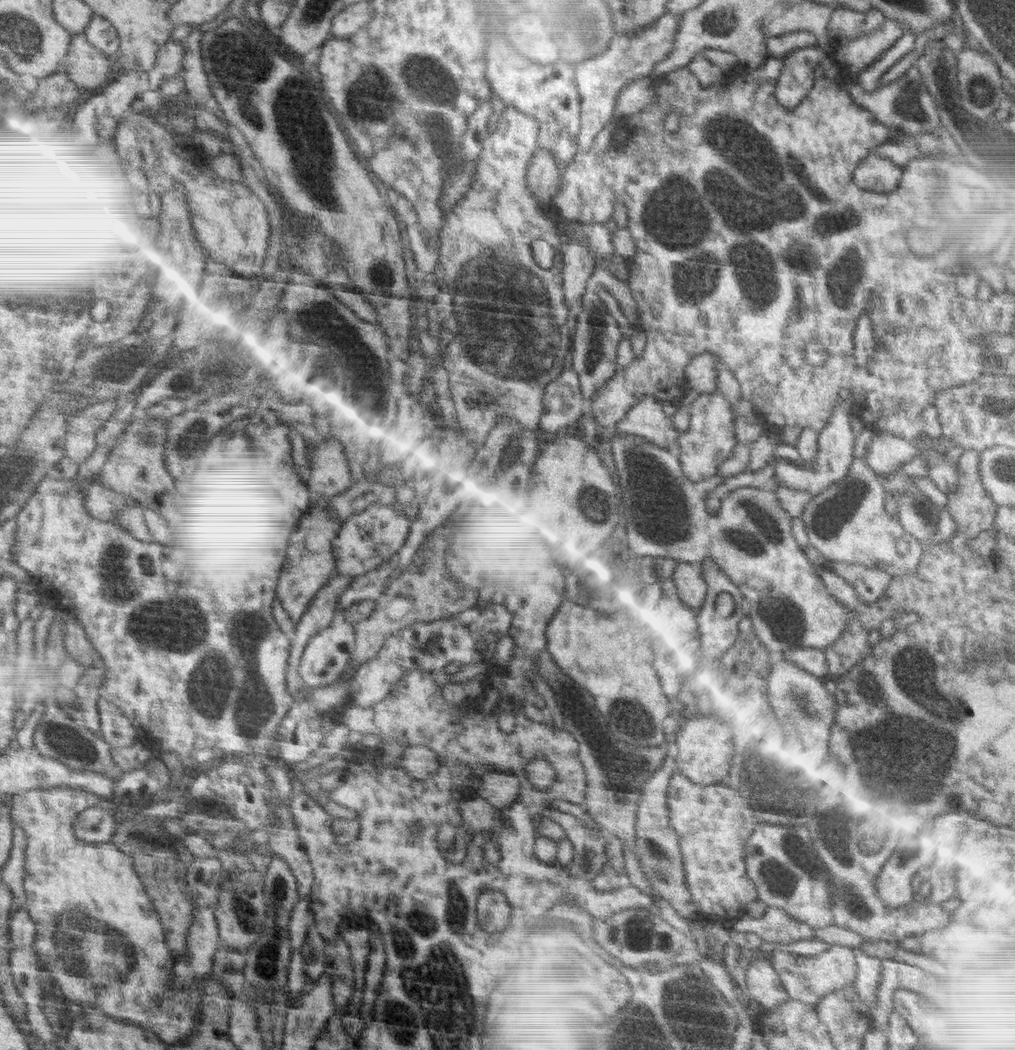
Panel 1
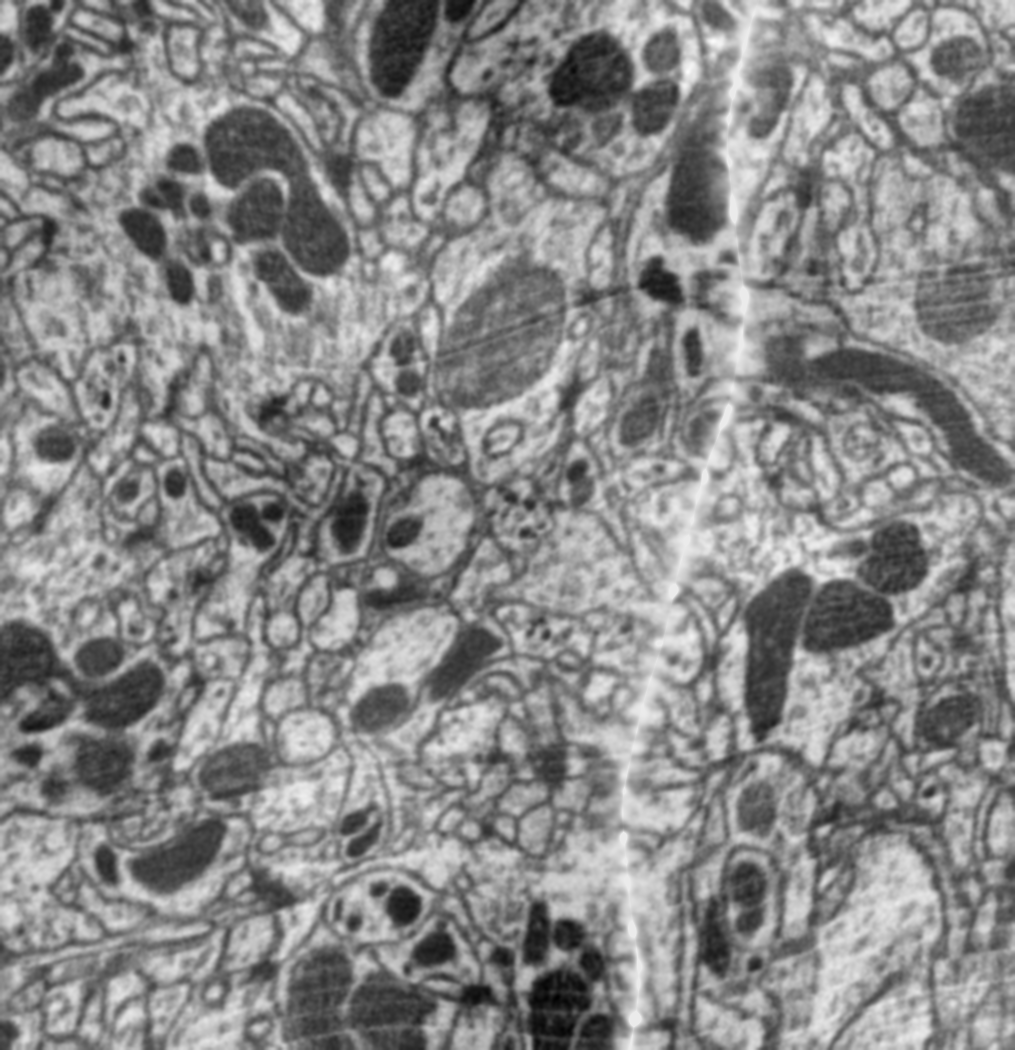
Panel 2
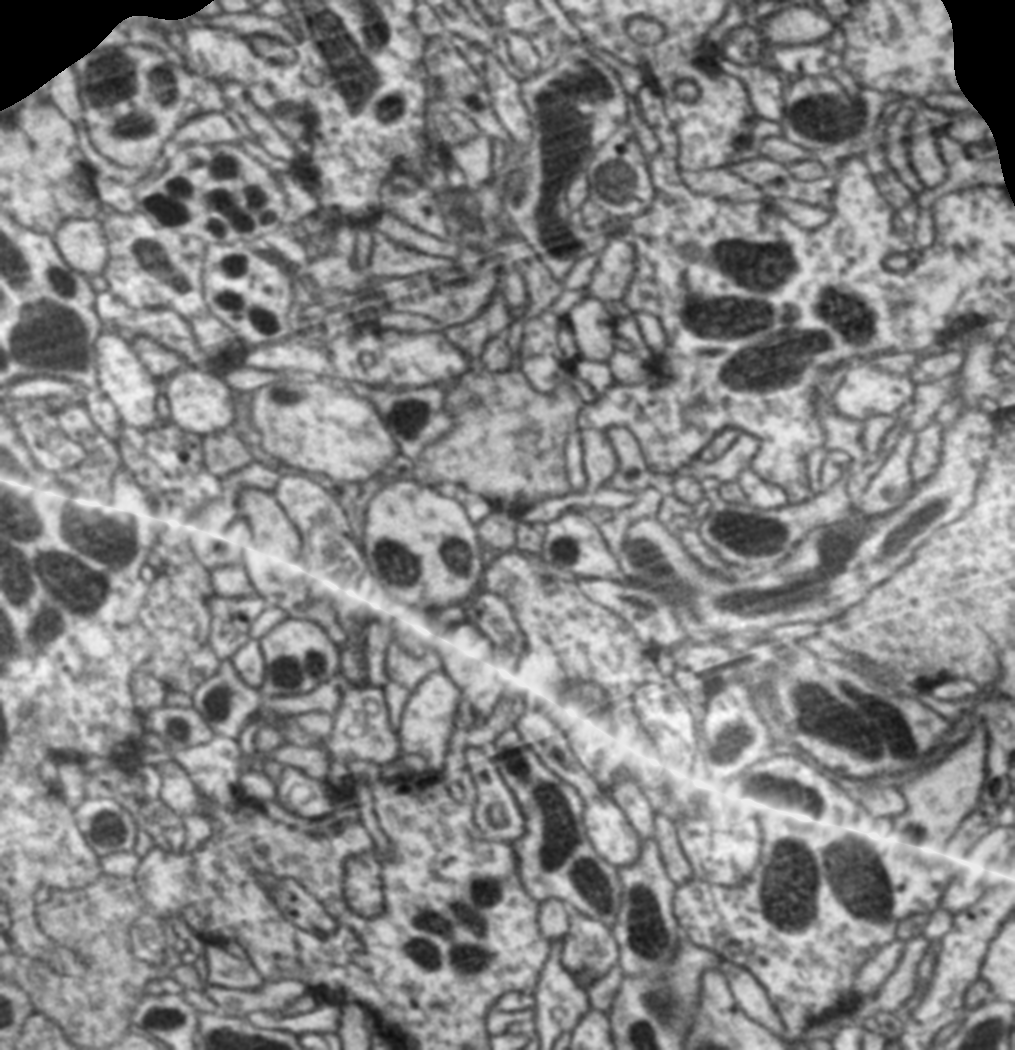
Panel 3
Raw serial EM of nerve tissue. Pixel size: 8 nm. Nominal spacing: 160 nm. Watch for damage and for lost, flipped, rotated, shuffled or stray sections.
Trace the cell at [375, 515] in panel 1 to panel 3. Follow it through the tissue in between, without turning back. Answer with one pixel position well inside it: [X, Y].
[752, 323]

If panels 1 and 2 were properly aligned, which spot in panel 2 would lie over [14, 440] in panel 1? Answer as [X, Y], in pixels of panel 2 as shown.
[991, 445]

